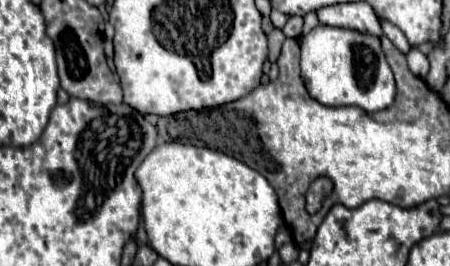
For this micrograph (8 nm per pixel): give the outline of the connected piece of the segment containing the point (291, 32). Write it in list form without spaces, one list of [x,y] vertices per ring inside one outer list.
[[[291,16],[283,28],[285,36],[289,38],[299,38],[301,36],[301,28],[303,28],[303,18],[301,16]]]

